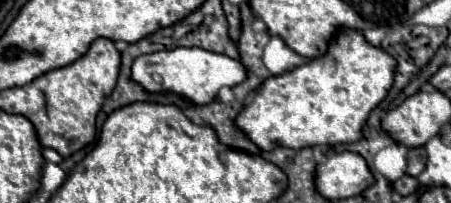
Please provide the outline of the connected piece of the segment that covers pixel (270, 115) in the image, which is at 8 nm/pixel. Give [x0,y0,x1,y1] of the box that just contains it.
[236,29,394,149]

